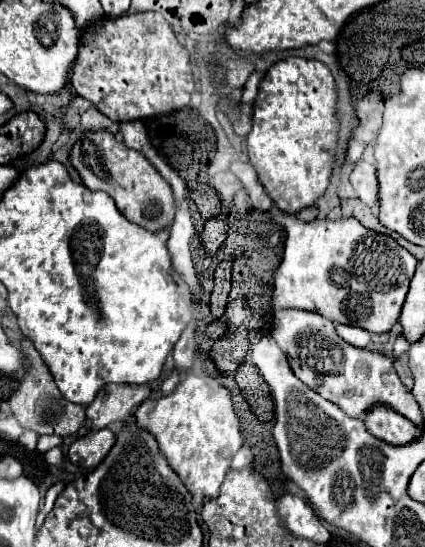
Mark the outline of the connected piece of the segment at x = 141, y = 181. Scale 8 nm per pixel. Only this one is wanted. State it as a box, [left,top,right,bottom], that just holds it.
[69,130,175,232]

